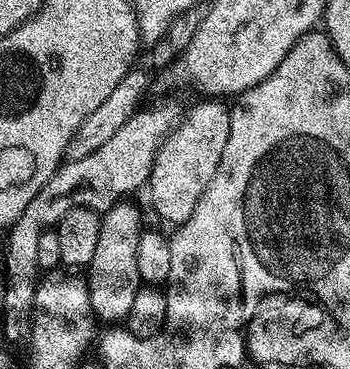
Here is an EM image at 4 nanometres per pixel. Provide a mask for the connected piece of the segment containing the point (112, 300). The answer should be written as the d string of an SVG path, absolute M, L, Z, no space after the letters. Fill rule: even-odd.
M126 200L112 206L101 214L99 241L95 247L95 256L91 256L87 267L87 285L91 296L91 308L98 319L105 324L121 324L131 312L135 292L143 284L139 276L139 264L135 261L135 251L139 249L139 236L143 229L141 214Z

